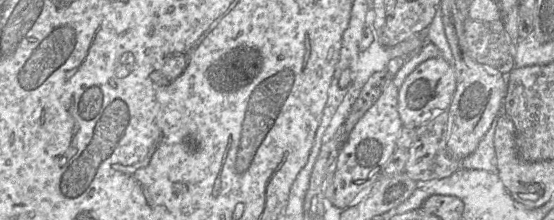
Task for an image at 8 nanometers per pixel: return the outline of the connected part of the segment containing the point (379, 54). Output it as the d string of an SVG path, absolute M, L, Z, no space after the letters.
M375 39L366 50L359 53L357 71L351 87L361 89L374 73L386 68L390 59L388 47L383 47Z

